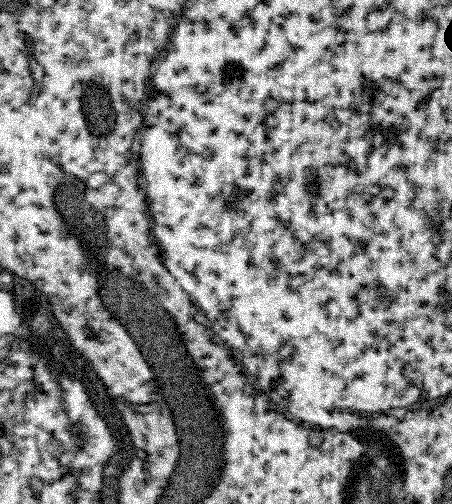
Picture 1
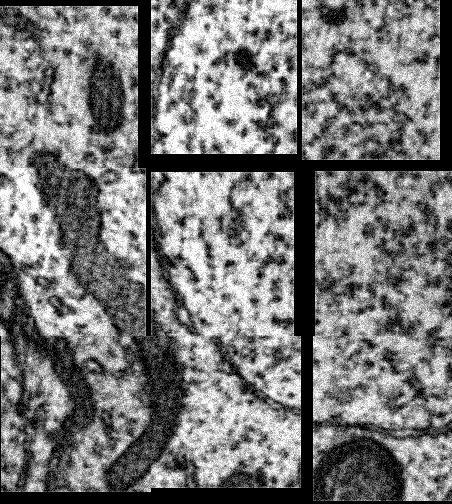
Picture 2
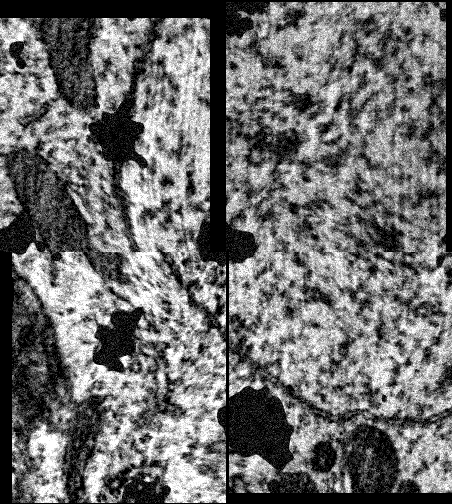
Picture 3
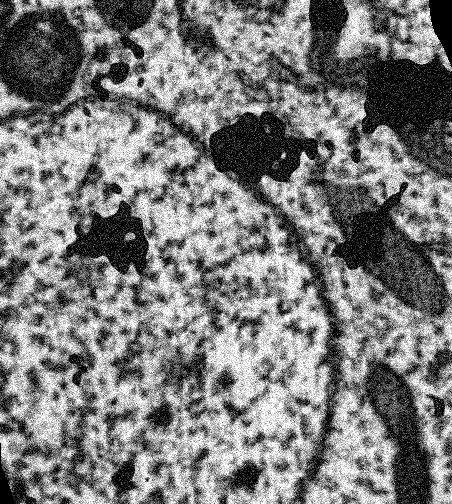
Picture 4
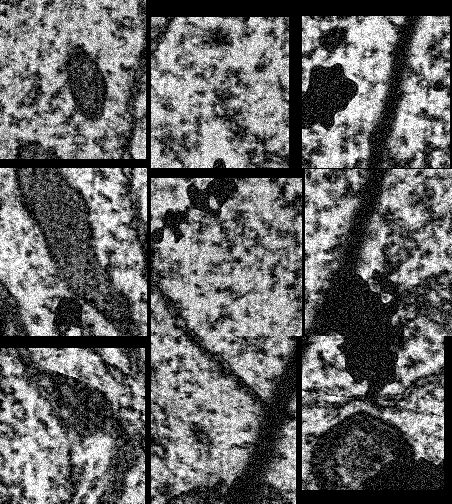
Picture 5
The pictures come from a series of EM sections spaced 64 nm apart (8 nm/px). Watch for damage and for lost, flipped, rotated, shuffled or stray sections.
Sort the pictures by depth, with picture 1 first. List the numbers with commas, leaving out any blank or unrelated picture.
1, 2, 5, 4, 3

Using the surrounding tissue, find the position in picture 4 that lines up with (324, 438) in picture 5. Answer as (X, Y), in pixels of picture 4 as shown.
(75, 71)

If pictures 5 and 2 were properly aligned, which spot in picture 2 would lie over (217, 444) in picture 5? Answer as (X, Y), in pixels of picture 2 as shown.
(159, 406)

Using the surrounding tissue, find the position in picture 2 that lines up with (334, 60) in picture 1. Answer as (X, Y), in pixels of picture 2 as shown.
(339, 67)

